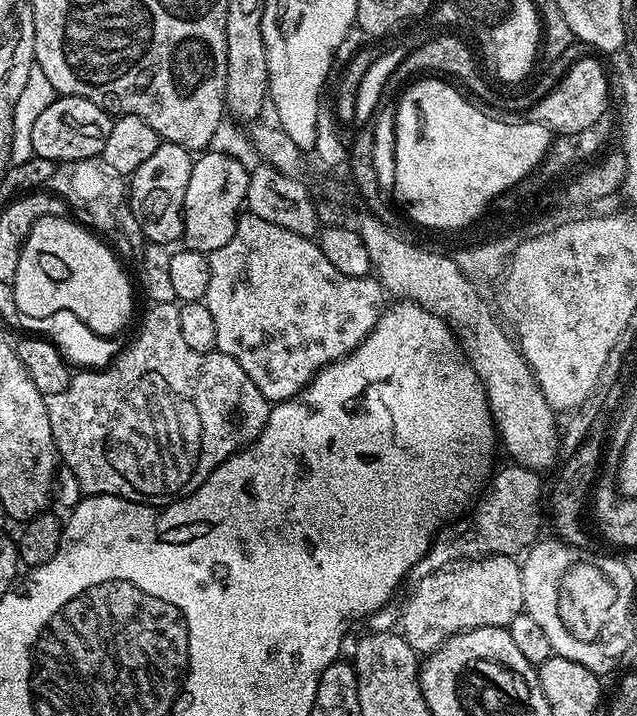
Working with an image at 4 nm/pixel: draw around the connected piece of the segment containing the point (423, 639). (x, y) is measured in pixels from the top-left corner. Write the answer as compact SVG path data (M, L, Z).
M481 556L474 560L462 560L455 564L449 564L446 568L440 568L428 576L422 577L421 580L415 581L416 589L412 592L412 597L404 604L404 612L399 617L398 624L402 629L404 641L418 654L427 654L441 648L451 636L456 636L460 632L465 632L471 628L502 628L512 621L519 612L524 611L524 595L522 594L522 574L520 573L521 565L510 556Z

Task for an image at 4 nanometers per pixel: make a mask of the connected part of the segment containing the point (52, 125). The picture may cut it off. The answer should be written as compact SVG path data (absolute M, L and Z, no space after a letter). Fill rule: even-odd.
M62 96L56 99L38 114L32 131L32 151L42 158L50 158L57 164L74 162L82 158L94 158L103 153L106 138L110 138L113 117L85 96Z

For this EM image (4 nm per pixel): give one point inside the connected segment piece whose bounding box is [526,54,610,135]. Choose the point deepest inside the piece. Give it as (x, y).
(580, 98)

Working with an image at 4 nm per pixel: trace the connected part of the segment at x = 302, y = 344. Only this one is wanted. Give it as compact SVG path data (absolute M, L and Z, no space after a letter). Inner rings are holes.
M251 214L237 219L234 238L211 252L208 261L210 286L206 303L214 318L216 348L234 358L270 402L296 396L320 369L349 356L361 340L368 337L370 330L374 330L376 319L386 308L386 293L379 280L371 275L342 274L342 270L322 254L315 239L299 236Z

